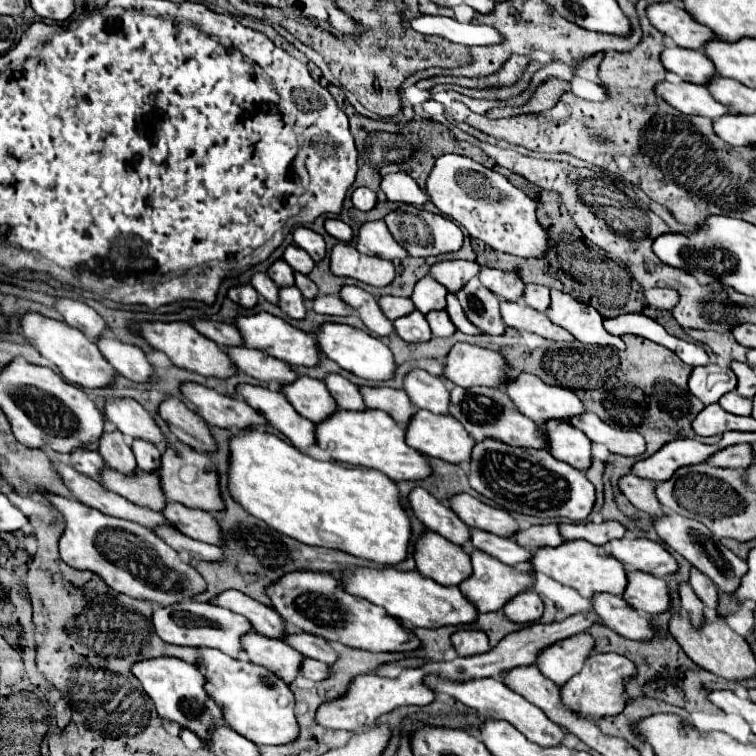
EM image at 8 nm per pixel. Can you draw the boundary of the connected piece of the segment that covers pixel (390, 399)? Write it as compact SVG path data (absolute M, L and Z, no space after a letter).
M360 386L360 394L368 408L388 412L402 426L406 426L416 412L404 390L394 390L386 386Z

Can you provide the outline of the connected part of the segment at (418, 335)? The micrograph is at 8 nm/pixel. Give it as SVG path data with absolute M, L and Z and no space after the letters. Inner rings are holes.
M412 310L412 314L396 318L394 328L406 342L424 342L432 338L428 322L420 310Z

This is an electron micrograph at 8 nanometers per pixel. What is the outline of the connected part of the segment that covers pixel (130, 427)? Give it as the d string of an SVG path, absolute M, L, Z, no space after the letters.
M114 398L104 404L104 416L126 436L168 446L152 416L132 398Z

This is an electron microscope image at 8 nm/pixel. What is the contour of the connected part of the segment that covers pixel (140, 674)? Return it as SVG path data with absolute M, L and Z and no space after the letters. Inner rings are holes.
M158 656L140 660L132 666L132 674L144 684L144 692L154 700L158 716L192 730L202 740L208 740L208 728L214 724L224 724L220 706L208 698L204 690L204 674L194 664L188 664L174 656Z

